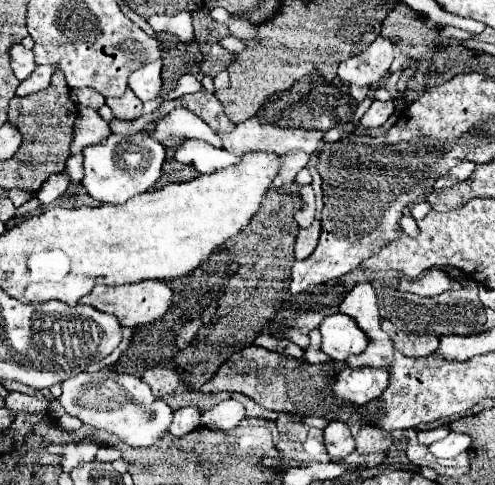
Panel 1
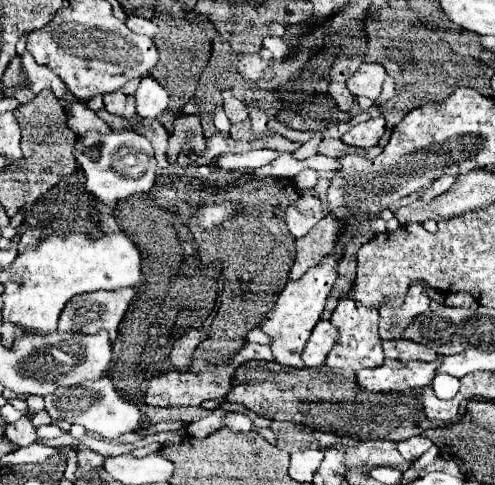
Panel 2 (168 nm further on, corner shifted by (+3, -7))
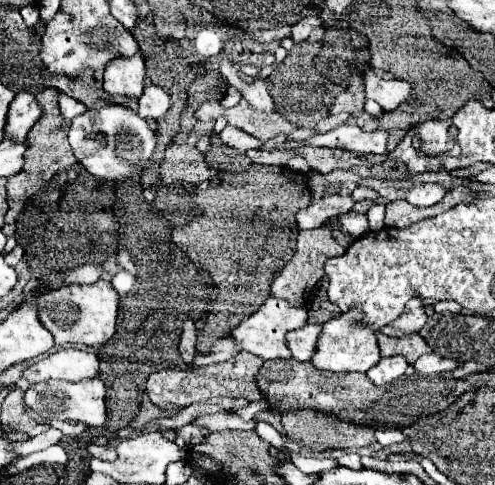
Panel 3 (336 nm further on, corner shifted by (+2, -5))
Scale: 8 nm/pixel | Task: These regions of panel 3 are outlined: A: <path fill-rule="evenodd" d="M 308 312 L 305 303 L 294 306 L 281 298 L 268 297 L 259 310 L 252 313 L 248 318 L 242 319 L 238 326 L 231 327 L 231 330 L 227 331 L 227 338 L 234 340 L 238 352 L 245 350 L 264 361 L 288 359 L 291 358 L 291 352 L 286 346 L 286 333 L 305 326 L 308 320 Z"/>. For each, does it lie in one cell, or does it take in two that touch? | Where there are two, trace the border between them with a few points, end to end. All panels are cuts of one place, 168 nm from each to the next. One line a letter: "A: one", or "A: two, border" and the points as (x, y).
A: one

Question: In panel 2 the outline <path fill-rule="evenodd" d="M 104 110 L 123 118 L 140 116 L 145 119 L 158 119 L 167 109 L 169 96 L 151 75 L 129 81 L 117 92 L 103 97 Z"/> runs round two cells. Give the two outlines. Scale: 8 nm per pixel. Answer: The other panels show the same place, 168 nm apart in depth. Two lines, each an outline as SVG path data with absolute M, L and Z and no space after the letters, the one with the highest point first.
M151 75L140 78L135 99L137 114L145 119L158 119L169 102L166 88Z
M140 79L129 81L128 84L124 84L119 88L117 92L104 96L104 110L107 113L128 119L138 116L135 94L139 83Z

